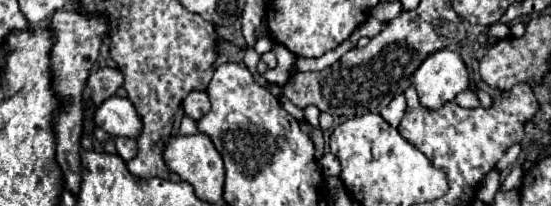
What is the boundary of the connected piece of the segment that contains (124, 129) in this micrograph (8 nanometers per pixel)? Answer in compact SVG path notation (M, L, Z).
M112 96L100 106L94 114L94 122L112 138L138 138L138 134L142 132L142 118L136 106L128 98L120 96Z

